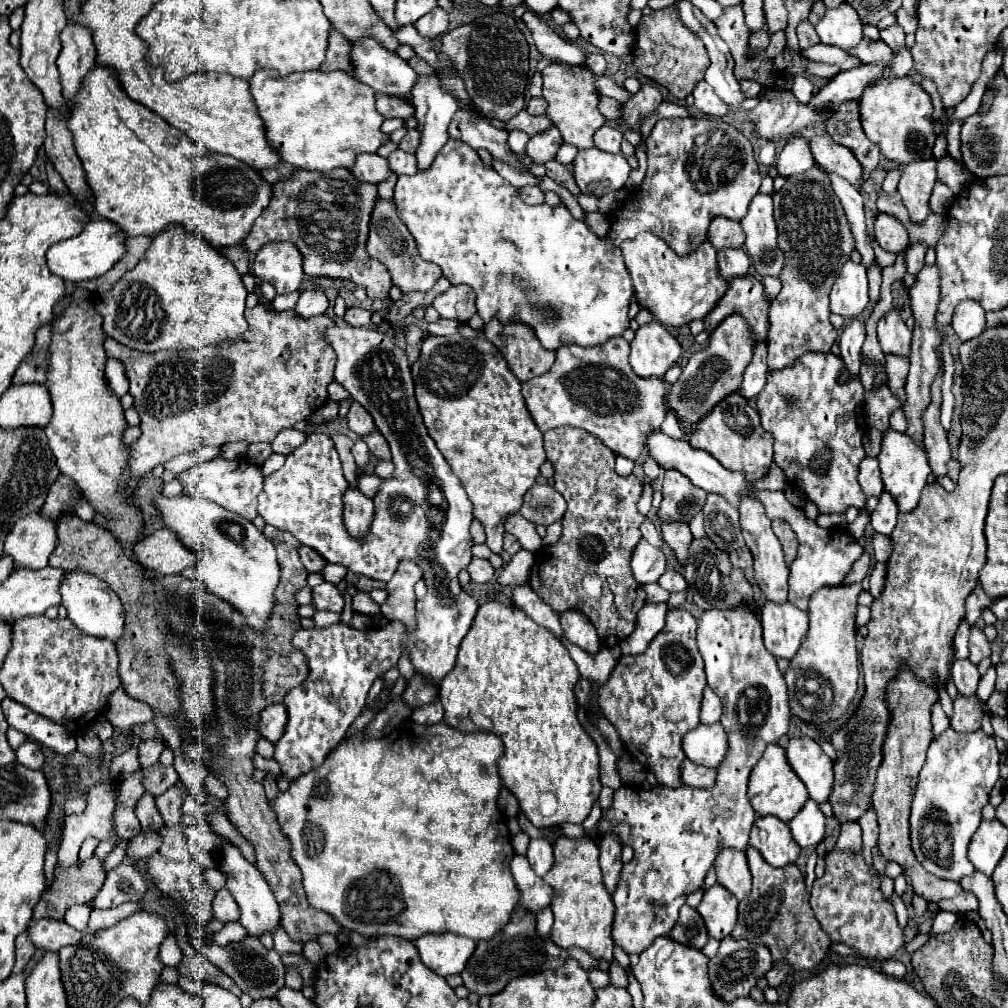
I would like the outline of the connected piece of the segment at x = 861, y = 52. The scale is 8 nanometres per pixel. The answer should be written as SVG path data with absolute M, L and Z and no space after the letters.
M862 38L862 42L850 50L852 56L858 56L864 64L870 64L870 62L886 62L886 58L890 58L890 54L894 54L894 50L890 50L890 46L886 46L882 40L868 40L868 38Z

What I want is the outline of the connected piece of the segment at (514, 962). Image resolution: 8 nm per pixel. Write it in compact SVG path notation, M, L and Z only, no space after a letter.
M514 910L512 920L502 928L500 934L496 934L490 940L478 942L474 954L466 962L466 968L462 970L460 976L464 980L464 986L470 992L474 992L478 996L492 996L492 994L502 992L504 986L510 980L514 980L518 976L526 976L526 974L538 974L538 972L544 972L544 970L556 970L568 958L578 960L584 970L596 968L596 960L588 952L584 952L580 948L560 948L552 940L540 938L536 934L536 918L534 918L534 914L522 910L522 916L520 916L520 912Z

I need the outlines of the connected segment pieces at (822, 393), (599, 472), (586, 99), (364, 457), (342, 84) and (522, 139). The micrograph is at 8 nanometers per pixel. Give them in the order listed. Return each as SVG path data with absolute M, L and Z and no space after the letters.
M810 352L810 354L804 354L802 358L798 358L798 362L794 362L794 366L786 366L786 370L770 372L764 390L762 390L762 392L758 394L758 398L756 398L756 408L758 408L758 414L760 414L760 418L762 418L762 428L764 428L766 432L770 432L770 434L774 436L774 440L776 440L776 442L774 442L774 462L776 462L780 468L786 470L786 476L788 476L790 484L794 484L794 486L798 486L800 490L804 490L806 498L812 500L812 502L816 502L820 512L828 512L828 514L832 514L832 512L842 514L842 512L846 512L848 506L864 508L864 504L866 504L866 496L862 494L862 488L858 486L858 462L866 456L864 444L862 444L862 438L864 438L863 429L865 428L862 428L861 425L856 422L856 418L864 418L864 386L862 386L860 378L846 378L844 374L846 374L846 370L842 370L842 358L840 358L840 356L836 356L836 354L832 354L832 352L830 352L830 354L814 354L814 352Z
M554 428L544 434L544 448L548 460L554 464L554 488L568 502L568 510L564 514L562 536L556 544L542 546L534 552L534 566L530 572L532 590L548 604L554 612L564 612L570 608L578 608L584 612L592 624L598 628L598 636L602 646L618 646L624 642L636 628L636 616L640 608L646 604L646 592L640 582L634 582L634 574L630 574L630 558L634 546L640 542L640 524L644 516L638 512L636 504L642 494L640 480L630 476L620 476L614 470L616 454L598 442L594 434L584 434L578 428Z
M564 62L550 64L544 72L542 96L548 100L546 116L554 126L558 126L564 142L574 144L578 150L592 148L594 132L606 124L606 118L598 110L598 92L594 90L594 74L586 66L568 66Z
M358 438L358 440L354 442L354 446L352 446L352 454L354 454L356 464L358 464L358 468L360 468L360 472L358 472L358 474L364 474L364 470L366 470L366 466L368 466L368 462L370 462L370 450L368 450L366 442L362 442L362 440Z
M258 70L250 78L250 92L264 120L268 140L278 148L284 162L302 170L352 168L358 154L376 152L390 140L382 132L386 118L376 110L374 90L344 70L296 72L286 80L270 78L268 70Z
M514 130L510 132L510 138L508 138L508 144L512 148L512 152L516 154L526 154L526 142L530 140L530 136L526 132L520 132L520 130Z

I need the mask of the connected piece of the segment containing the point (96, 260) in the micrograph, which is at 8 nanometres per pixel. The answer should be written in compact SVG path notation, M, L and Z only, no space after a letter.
M94 218L78 236L70 240L62 240L54 246L50 246L46 260L54 274L64 278L66 282L82 282L92 280L102 274L106 274L116 262L120 262L126 254L126 232L122 232L114 222L104 218Z

